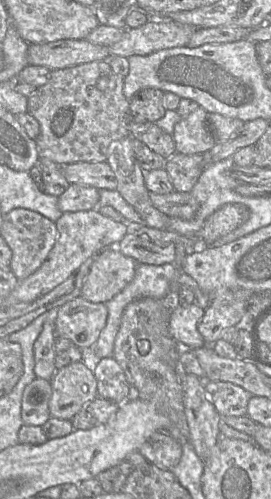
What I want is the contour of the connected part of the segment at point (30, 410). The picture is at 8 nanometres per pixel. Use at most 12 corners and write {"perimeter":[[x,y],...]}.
{"perimeter":[[35,378],[21,399],[24,425],[42,427],[51,417],[50,380]]}

